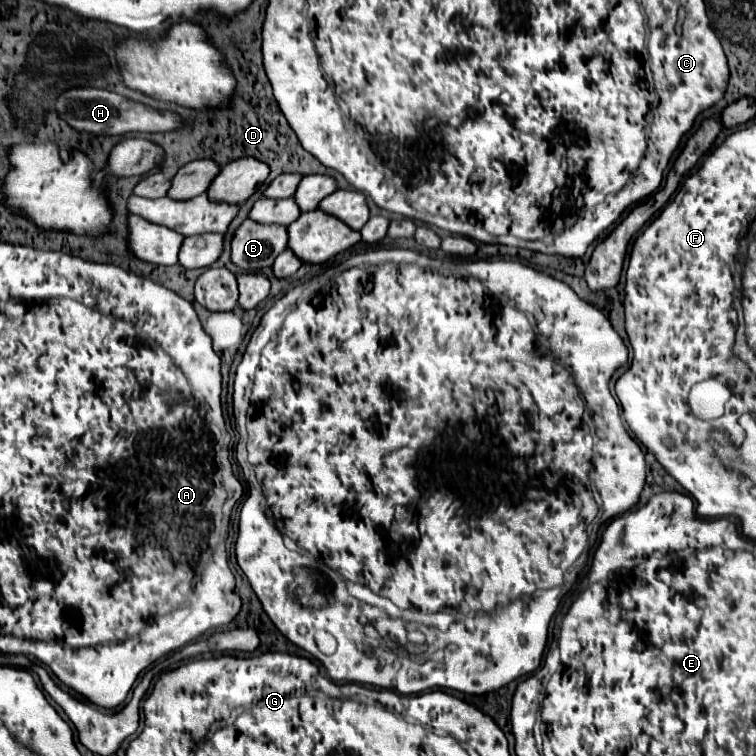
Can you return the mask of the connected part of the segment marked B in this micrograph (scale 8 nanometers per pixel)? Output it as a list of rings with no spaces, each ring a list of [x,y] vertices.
[[[245,220],[233,234],[229,258],[245,272],[259,272],[273,266],[273,260],[287,248],[285,226],[259,226]]]

